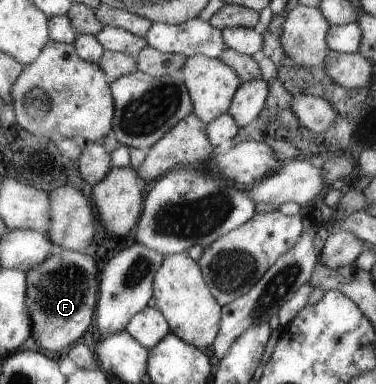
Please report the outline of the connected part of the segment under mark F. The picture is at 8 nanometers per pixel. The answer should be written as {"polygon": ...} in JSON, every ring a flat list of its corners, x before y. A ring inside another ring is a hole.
{"polygon":[[56,248,47,261,39,266,32,267,27,272,27,299,29,311,32,312,32,347,41,350,42,354,53,354,57,356,61,349,69,347,77,342,89,325,93,323,95,315,95,303,99,297,99,271,93,258,85,252,77,250,63,250]]}

